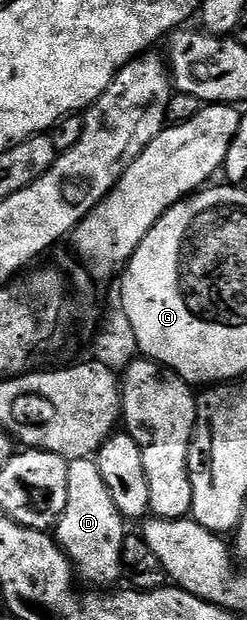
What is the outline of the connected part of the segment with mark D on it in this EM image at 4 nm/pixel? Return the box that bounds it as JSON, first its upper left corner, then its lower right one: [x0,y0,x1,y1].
[53,458,129,589]

